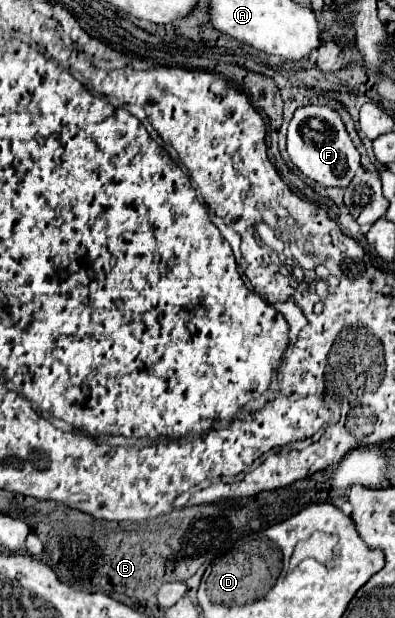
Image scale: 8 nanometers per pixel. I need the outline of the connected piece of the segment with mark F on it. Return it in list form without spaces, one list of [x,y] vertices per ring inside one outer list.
[[[304,106],[294,112],[294,118],[288,124],[288,156],[304,176],[322,186],[346,188],[360,168],[360,154],[352,144],[340,114],[328,106]]]

